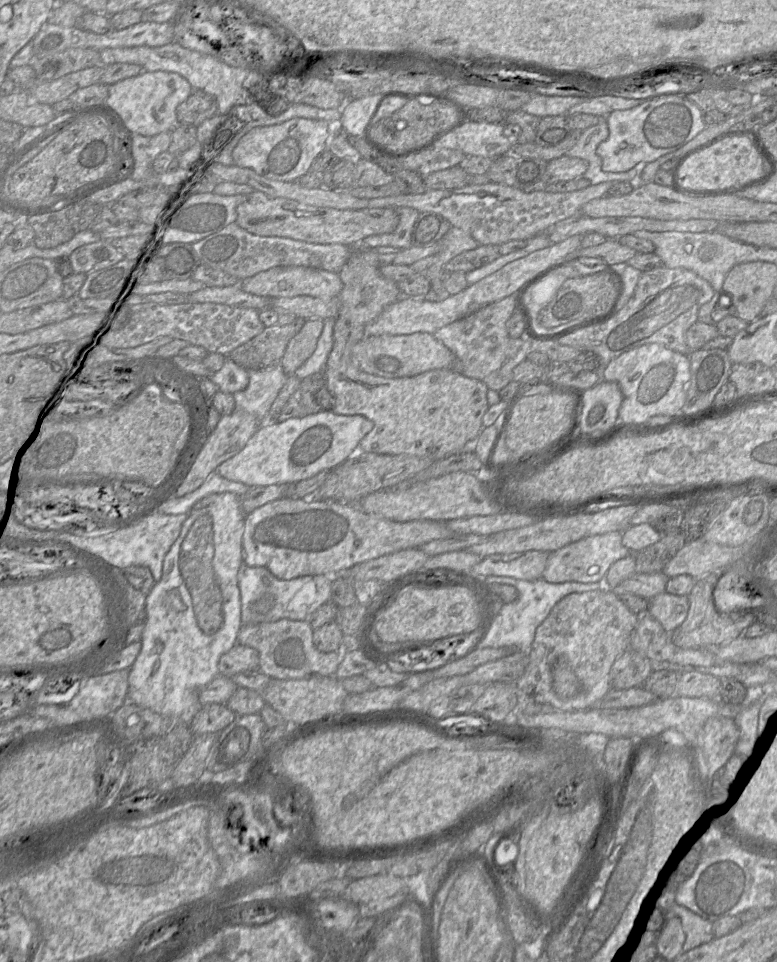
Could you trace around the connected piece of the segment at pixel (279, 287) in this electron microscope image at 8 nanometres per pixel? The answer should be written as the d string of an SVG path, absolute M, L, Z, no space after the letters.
M279 266L241 280L240 288L247 293L269 298L311 296L323 301L335 301L342 290L342 282L338 273L305 266Z

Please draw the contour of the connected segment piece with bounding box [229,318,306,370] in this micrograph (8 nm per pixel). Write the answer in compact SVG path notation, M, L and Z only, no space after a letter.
M296 318L285 326L265 327L260 334L231 351L229 358L246 370L275 366L280 363L289 341L301 330L305 321Z

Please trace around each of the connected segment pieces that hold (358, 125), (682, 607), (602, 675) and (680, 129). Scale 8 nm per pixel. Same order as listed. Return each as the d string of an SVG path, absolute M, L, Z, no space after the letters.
M375 94L346 101L341 110L340 124L350 138L365 139L369 129L374 125L371 118L381 102L381 96Z
M662 592L649 600L647 612L655 618L667 632L673 632L686 619L689 610L688 595Z
M598 589L571 593L559 600L546 619L538 626L531 645L529 663L516 682L516 688L524 691L537 703L549 704L559 710L586 710L595 706L611 689L610 670L614 661L629 648L631 633L639 616L619 599L613 589Z
M655 96L626 110L615 110L606 116L609 136L597 149L605 172L625 172L638 163L648 163L672 153L706 128L702 110L681 96Z

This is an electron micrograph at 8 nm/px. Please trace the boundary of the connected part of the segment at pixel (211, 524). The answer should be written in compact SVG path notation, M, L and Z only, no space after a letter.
M229 492L203 498L187 513L179 537L164 557L162 577L146 597L147 623L141 651L129 669L128 701L188 725L201 710L199 689L219 675L218 661L237 644L242 626L237 574L243 562L245 516L240 498Z

